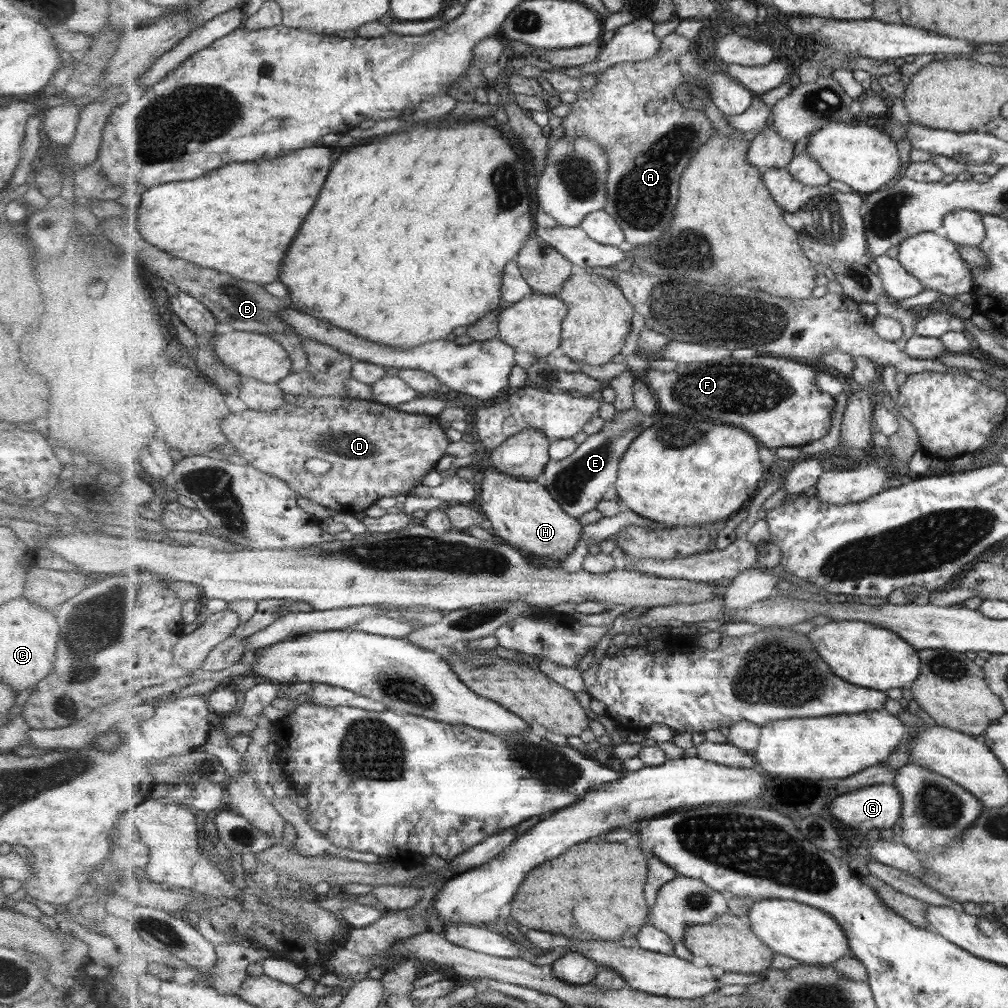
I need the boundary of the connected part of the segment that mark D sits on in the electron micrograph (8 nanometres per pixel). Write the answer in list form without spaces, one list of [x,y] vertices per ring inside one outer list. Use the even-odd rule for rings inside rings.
[[[305,396],[298,398],[295,404],[285,404],[274,412],[259,412],[248,408],[232,413],[222,419],[222,432],[229,438],[238,456],[245,459],[248,465],[285,480],[300,497],[350,515],[364,512],[379,498],[407,495],[413,487],[423,483],[427,474],[434,471],[437,462],[447,455],[447,448],[451,444],[436,416],[410,414],[379,402],[333,396]],[[311,458],[330,463],[330,471],[322,475],[311,474],[305,468],[305,462]]]

